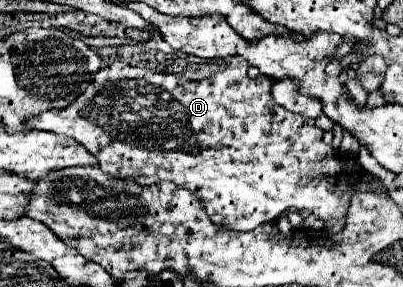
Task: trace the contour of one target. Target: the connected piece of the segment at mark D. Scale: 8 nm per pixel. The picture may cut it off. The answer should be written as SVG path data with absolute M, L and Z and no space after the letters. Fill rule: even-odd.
M238 56L232 58L222 72L200 82L190 82L176 74L156 74L148 68L114 60L100 66L92 84L88 84L88 88L68 108L40 112L40 116L28 118L26 126L74 138L94 154L100 168L114 178L134 180L142 186L172 180L174 184L188 188L196 194L216 224L236 232L258 228L290 210L316 214L324 222L344 220L356 186L366 178L376 190L386 192L378 178L368 176L356 164L354 156L340 156L332 146L324 144L322 132L316 128L312 118L292 114L278 106L270 96L272 84L274 80L268 76L250 78L248 62ZM330 166L344 168L340 168L336 176L326 176Z

